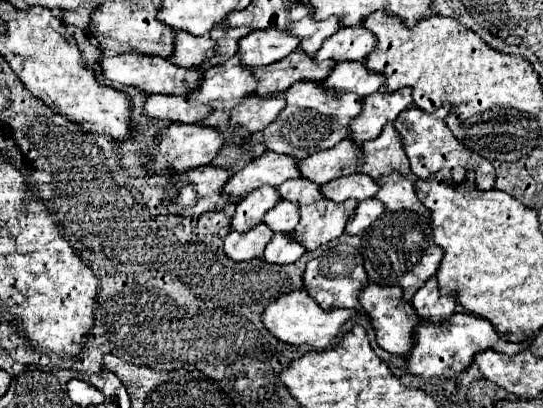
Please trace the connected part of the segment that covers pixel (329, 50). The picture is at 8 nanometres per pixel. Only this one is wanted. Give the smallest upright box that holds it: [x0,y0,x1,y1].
[313,27,375,63]

